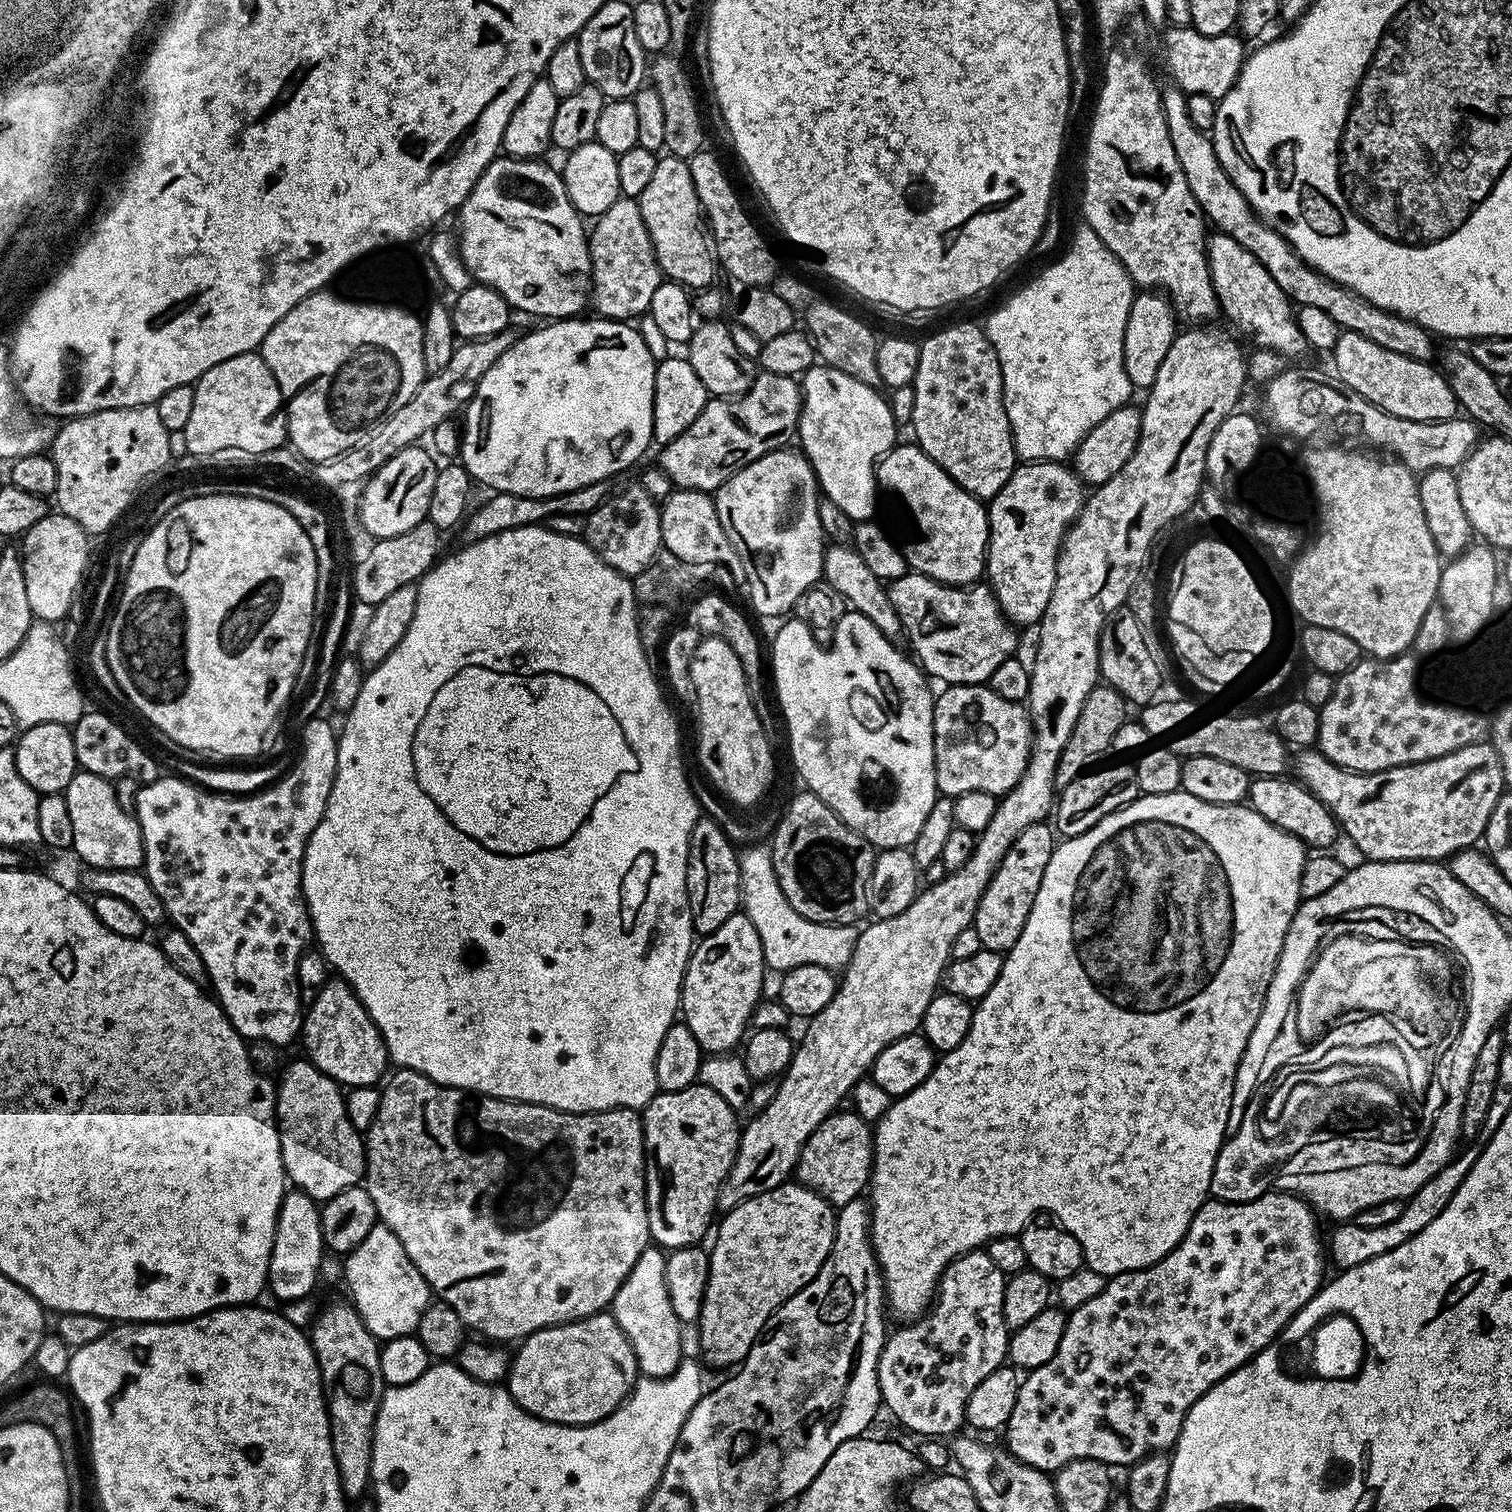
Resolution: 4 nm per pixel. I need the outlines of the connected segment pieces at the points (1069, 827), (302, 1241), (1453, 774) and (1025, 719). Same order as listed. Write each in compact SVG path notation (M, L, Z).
M1131 763L1103 764L1081 772L1078 778L1074 778L1074 782L1070 782L1070 786L1059 789L1058 799L1054 804L1054 828L1061 837L1077 836L1090 830L1090 826L1102 822L1106 814L1114 814L1141 795L1136 770Z
M288 1190L280 1203L276 1219L276 1237L268 1263L267 1291L273 1292L283 1302L295 1302L313 1294L312 1287L320 1276L320 1263L324 1261L326 1249L320 1225L320 1209L317 1201L299 1190Z
M1475 742L1433 760L1403 764L1377 772L1349 772L1339 768L1318 750L1300 750L1294 756L1295 779L1321 800L1337 825L1352 839L1361 857L1374 860L1447 861L1455 852L1479 845L1488 829L1494 806L1506 791L1502 762L1490 742Z
M953 684L935 697L932 706L934 734L934 770L936 790L940 796L953 798L970 790L986 790L997 798L1006 795L1016 785L1028 765L1032 753L1032 718L1021 702L1010 702L1002 694L994 694L987 684Z

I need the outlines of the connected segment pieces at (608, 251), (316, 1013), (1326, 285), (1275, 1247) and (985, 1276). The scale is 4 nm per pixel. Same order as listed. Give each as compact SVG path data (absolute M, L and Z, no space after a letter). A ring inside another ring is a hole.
M632 198L616 200L614 206L610 206L610 210L595 217L593 224L596 225L593 228L591 225L588 238L588 257L592 263L591 307L593 309L596 307L601 317L610 320L628 322L645 315L650 306L650 298L654 298L654 290L658 290L658 286L662 283L662 273L652 250L650 236L642 222L639 203Z
M339 978L325 982L307 1007L301 1021L300 1042L303 1042L305 1053L315 1068L346 1088L375 1087L390 1064L381 1032L352 988Z
M1168 86L1161 91L1160 101L1164 107L1166 126L1170 130L1170 143L1174 145L1174 154L1178 154L1178 166L1182 166L1182 174L1186 174L1186 186L1190 186L1190 194L1198 202L1204 212L1204 219L1212 224L1217 233L1234 238L1238 246L1250 250L1262 266L1266 266L1266 274L1278 282L1278 286L1293 305L1305 308L1314 306L1330 314L1334 322L1346 332L1362 334L1362 338L1370 338L1370 342L1378 342L1385 350L1394 350L1394 354L1406 354L1406 358L1431 361L1433 333L1427 332L1412 320L1402 318L1393 312L1374 306L1366 298L1354 294L1348 288L1335 284L1315 268L1311 268L1301 256L1290 246L1290 242L1278 230L1274 230L1256 215L1252 204L1234 186L1234 182L1222 170L1222 162L1218 162L1218 154L1212 145L1212 137L1205 129L1194 126L1188 113L1188 96L1175 86Z
M1266 1190L1258 1198L1241 1204L1209 1199L1194 1214L1186 1234L1174 1251L1168 1252L1149 1268L1139 1268L1137 1272L1124 1272L1121 1276L1111 1277L1100 1294L1095 1294L1084 1305L1071 1309L1062 1342L1058 1342L1058 1354L1054 1354L1050 1362L1031 1369L1020 1381L1018 1402L1014 1402L1014 1410L1002 1432L1005 1440L1003 1443L1008 1451L1031 1468L1055 1474L1059 1468L1075 1460L1101 1460L1109 1466L1131 1466L1149 1454L1160 1454L1171 1449L1180 1436L1190 1406L1194 1406L1194 1402L1198 1402L1198 1398L1202 1398L1202 1394L1209 1392L1219 1380L1224 1380L1234 1370L1245 1367L1252 1357L1257 1356L1292 1321L1294 1314L1298 1314L1298 1310L1302 1310L1302 1306L1306 1306L1306 1302L1314 1298L1318 1290L1316 1220L1318 1221L1317 1213L1308 1201L1301 1200L1290 1192Z
M977 1250L958 1256L948 1263L948 1269L940 1275L935 1303L930 1311L900 1326L893 1336L891 1333L885 1339L884 1349L878 1358L880 1398L883 1407L892 1411L893 1418L902 1427L917 1432L917 1437L955 1437L965 1427L966 1402L970 1394L974 1394L974 1386L978 1386L986 1374L1005 1363L1010 1335L1002 1315L1005 1279L1006 1273L994 1266L987 1251Z

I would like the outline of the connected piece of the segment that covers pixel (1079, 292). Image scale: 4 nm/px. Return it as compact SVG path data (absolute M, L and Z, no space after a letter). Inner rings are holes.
M1087 226L1080 229L1072 236L1072 245L1068 253L1061 260L1056 260L1041 276L1036 276L1021 292L1016 292L997 312L988 316L986 331L988 341L992 343L993 350L998 354L998 362L1002 370L1002 382L1004 383L1004 405L1008 407L1008 417L1012 427L1012 441L1016 447L1017 457L1024 462L1064 462L1075 453L1076 447L1084 441L1086 434L1102 422L1114 410L1125 407L1128 400L1134 395L1134 389L1130 378L1126 378L1126 366L1124 365L1124 339L1126 338L1126 322L1130 318L1130 306L1134 295L1134 285L1128 272L1122 266L1122 262L1109 248L1104 245L1102 238L1094 234L1094 230Z

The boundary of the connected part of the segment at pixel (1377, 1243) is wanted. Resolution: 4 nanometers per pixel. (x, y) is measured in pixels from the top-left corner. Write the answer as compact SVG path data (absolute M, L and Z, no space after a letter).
M1475 1145L1460 1153L1443 1168L1438 1174L1432 1176L1420 1187L1412 1197L1409 1197L1404 1205L1402 1214L1385 1226L1360 1227L1354 1222L1342 1222L1336 1227L1328 1238L1328 1248L1333 1262L1338 1266L1337 1269L1344 1271L1356 1268L1362 1262L1369 1261L1370 1258L1381 1256L1392 1249L1396 1249L1402 1242L1408 1241L1416 1233L1420 1233L1430 1224L1449 1204L1450 1198L1457 1192L1470 1168L1480 1157L1480 1148Z

